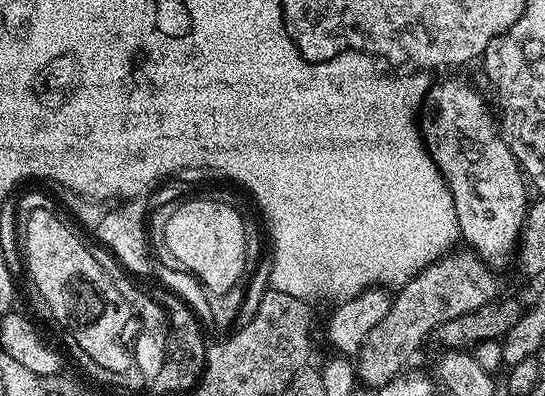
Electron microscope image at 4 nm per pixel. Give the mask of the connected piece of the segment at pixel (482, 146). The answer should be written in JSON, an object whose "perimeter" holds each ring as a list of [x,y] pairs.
{"perimeter":[[[463,79],[432,82],[422,100],[417,122],[432,161],[449,185],[449,193],[457,209],[457,225],[462,242],[492,269],[500,269],[510,259],[512,262],[523,234],[523,222],[527,220],[529,183],[497,126],[496,116],[495,119],[491,116],[491,107],[483,100],[482,93]]]}

